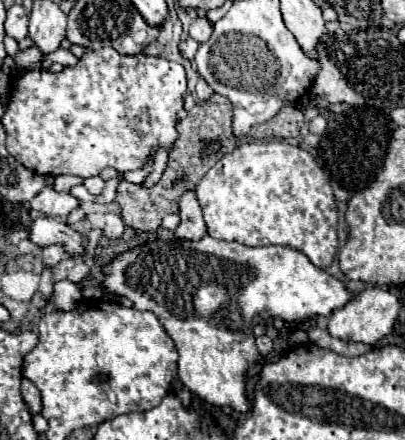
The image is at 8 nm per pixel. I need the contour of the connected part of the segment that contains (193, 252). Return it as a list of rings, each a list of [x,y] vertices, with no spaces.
[[[204,235],[198,241],[156,239],[152,243],[132,247],[104,265],[102,273],[102,283],[96,287],[82,287],[82,295],[100,297],[102,293],[112,293],[118,297],[128,297],[138,311],[152,311],[178,347],[178,377],[184,387],[188,387],[198,399],[210,405],[230,405],[240,413],[250,409],[246,399],[244,371],[258,357],[254,327],[262,323],[264,317],[280,317],[286,321],[302,321],[316,315],[328,317],[334,309],[346,305],[346,301],[352,297],[352,293],[348,293],[338,279],[314,267],[300,251],[282,245],[246,247],[240,243],[214,239],[210,235]]]

